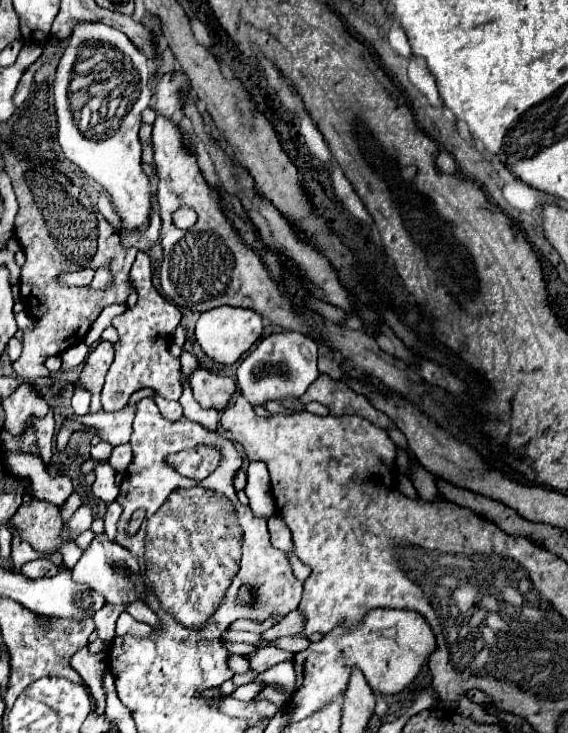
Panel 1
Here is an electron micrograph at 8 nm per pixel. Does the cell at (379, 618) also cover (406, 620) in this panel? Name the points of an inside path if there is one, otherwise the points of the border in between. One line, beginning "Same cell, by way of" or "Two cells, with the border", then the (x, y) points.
Same cell, by way of (404, 619)

